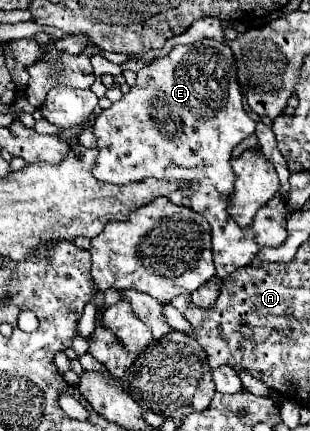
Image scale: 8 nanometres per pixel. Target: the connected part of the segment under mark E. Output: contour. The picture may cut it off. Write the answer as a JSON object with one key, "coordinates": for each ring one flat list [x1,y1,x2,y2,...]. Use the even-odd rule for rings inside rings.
{"coordinates":[[204,38,192,46,176,46,168,56,154,60,138,72,136,84,94,122,98,158,92,168,94,178,110,184,140,182,146,178,166,178,188,182,190,208,202,214,212,230,212,254,218,278,228,278,234,270,248,266,264,246,286,242,288,166,278,168,280,190,246,228,238,226,230,214,230,194,236,174,232,172,232,150,254,132,256,122,246,114,234,70,230,46]]}

